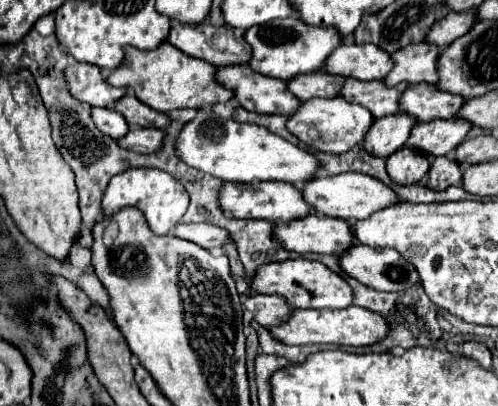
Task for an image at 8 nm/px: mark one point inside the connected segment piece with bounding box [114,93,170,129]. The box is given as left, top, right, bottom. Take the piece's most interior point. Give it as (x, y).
(138, 115)

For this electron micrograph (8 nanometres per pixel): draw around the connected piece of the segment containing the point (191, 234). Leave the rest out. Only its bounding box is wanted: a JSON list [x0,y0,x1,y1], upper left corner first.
[174,223,228,251]

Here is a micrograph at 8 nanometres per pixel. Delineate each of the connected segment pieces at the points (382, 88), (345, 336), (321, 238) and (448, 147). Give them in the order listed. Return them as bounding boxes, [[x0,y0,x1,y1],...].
[[340,79,406,119],[268,305,390,345],[272,213,354,255],[406,119,472,157]]

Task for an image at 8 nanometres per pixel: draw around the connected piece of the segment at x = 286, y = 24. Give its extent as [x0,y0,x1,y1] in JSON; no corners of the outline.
[244,17,342,81]

